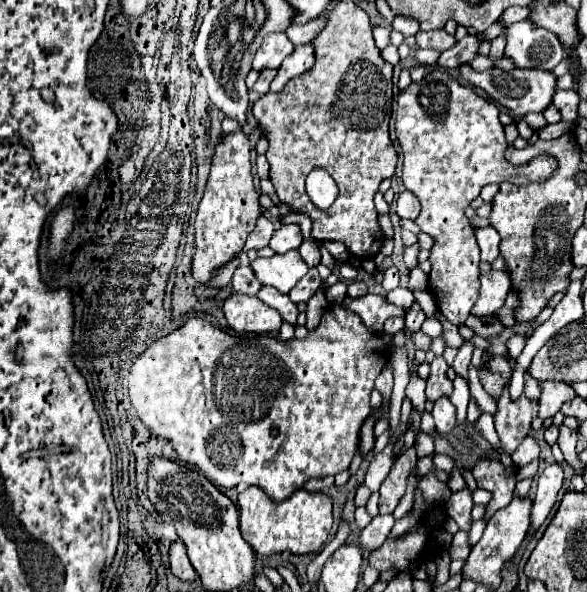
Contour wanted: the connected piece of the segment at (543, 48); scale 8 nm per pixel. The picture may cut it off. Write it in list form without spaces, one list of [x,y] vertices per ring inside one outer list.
[[[528,19],[510,25],[504,57],[512,57],[516,67],[552,71],[564,55],[566,51],[552,31],[540,29]]]

